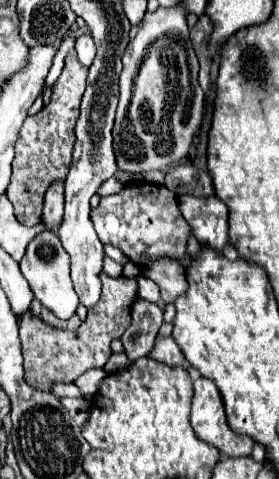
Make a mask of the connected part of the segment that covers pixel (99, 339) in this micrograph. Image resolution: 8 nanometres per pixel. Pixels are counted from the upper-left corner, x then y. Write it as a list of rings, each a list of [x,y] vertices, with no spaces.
[[[100,273],[102,279],[102,297],[100,301],[88,309],[88,317],[76,331],[60,331],[44,321],[40,317],[34,317],[32,311],[28,311],[20,321],[20,341],[24,351],[24,369],[26,369],[26,381],[32,383],[36,389],[50,391],[50,385],[56,381],[72,383],[78,375],[92,367],[104,367],[108,357],[112,355],[110,343],[114,337],[120,337],[128,325],[130,325],[130,311],[132,303],[138,299],[138,283],[136,279],[128,277],[108,277],[106,273]]]

